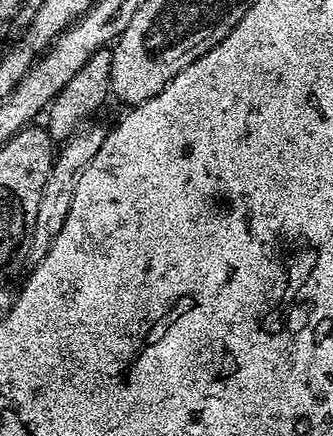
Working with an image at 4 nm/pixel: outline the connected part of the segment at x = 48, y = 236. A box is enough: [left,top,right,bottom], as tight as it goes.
[31,125,107,263]

